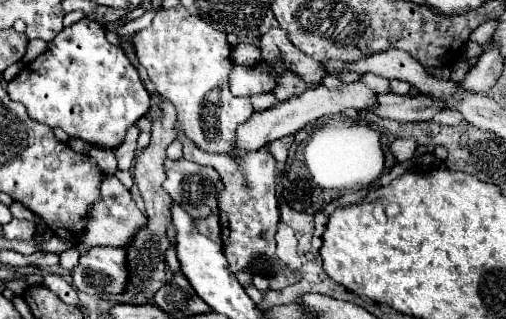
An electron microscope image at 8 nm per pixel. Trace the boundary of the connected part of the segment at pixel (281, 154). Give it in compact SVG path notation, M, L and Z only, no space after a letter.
M282 137L282 139L272 141L272 143L268 145L268 151L274 155L274 159L276 159L276 163L278 163L280 167L284 167L284 163L286 163L288 149L290 149L292 141L294 141L294 137Z

